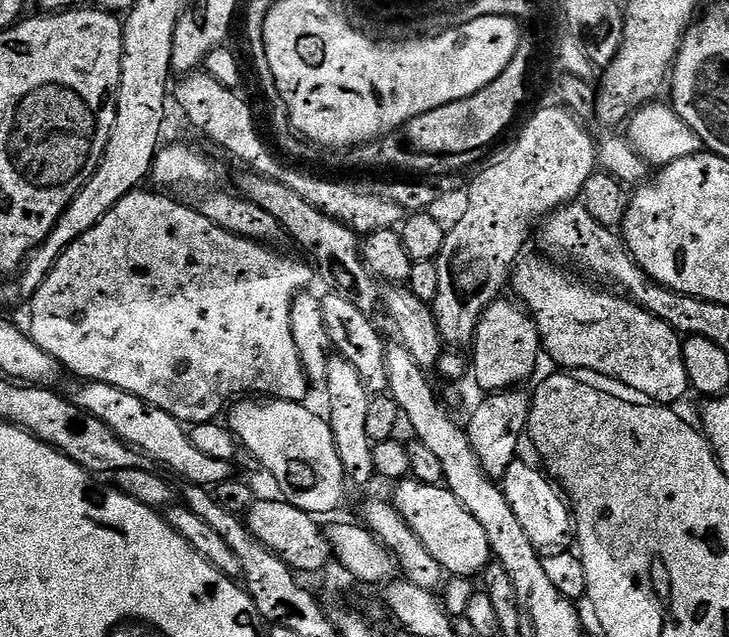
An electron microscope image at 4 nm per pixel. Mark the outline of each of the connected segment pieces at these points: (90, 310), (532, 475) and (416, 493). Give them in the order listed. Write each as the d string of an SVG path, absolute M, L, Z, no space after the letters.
M137 190L126 194L126 198L122 198L122 202L118 202L118 206L114 206L114 210L110 210L110 214L106 214L106 218L102 218L102 222L98 222L98 226L94 226L94 230L86 230L86 234L82 234L82 238L78 238L72 245L67 248L58 258L58 262L50 270L50 274L46 278L46 282L42 282L42 286L32 296L30 307L32 307L32 321L26 324L27 331L30 333L34 342L38 342L38 346L42 346L42 350L46 350L46 354L50 354L55 358L61 366L61 369L73 372L79 379L84 382L95 382L98 384L109 384L111 388L118 390L126 390L130 394L134 394L138 398L142 398L146 402L150 402L154 406L158 406L158 410L166 410L166 414L170 414L174 419L183 422L185 425L194 424L210 424L217 419L216 416L220 411L223 413L229 407L230 402L237 398L247 397L249 394L255 394L260 398L271 398L273 400L291 400L304 402L308 399L308 388L310 389L310 381L308 376L302 370L302 358L298 358L298 346L294 346L294 334L290 334L290 306L292 299L298 293L305 291L309 287L308 284L312 280L312 272L314 276L314 268L311 263L303 264L300 260L295 260L292 256L283 256L282 253L276 252L275 247L267 244L259 244L253 240L247 240L241 236L230 234L226 230L222 230L218 226L214 226L214 222L210 222L210 218L202 218L202 214L198 214L195 207L179 204L176 200L171 200L171 195L165 194L163 191L144 192L145 190Z
M517 458L510 466L510 470L506 470L506 474L498 482L500 489L502 494L506 494L506 502L510 502L510 510L514 510L519 524L536 548L567 549L574 540L572 509L562 495L561 489L539 467L537 468L532 464L527 464L524 458Z
M405 478L395 485L394 505L429 551L435 562L441 564L449 577L466 576L476 578L483 573L493 559L490 542L486 542L486 530L482 530L474 514L454 498L454 494L438 484L420 484Z

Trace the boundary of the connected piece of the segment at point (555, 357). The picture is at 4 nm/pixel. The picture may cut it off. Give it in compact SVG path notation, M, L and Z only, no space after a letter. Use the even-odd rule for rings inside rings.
M547 258L539 259L521 259L510 277L510 288L511 291L516 291L515 299L523 305L540 331L540 343L547 359L549 356L554 363L561 364L564 367L561 369L564 370L581 368L584 372L609 376L610 379L641 392L644 395L641 397L661 406L679 405L679 400L684 395L689 395L690 385L682 358L684 346L679 332L627 296L615 291L603 292L600 288L591 288L590 285L575 280L568 273L571 271L565 270L561 265Z

